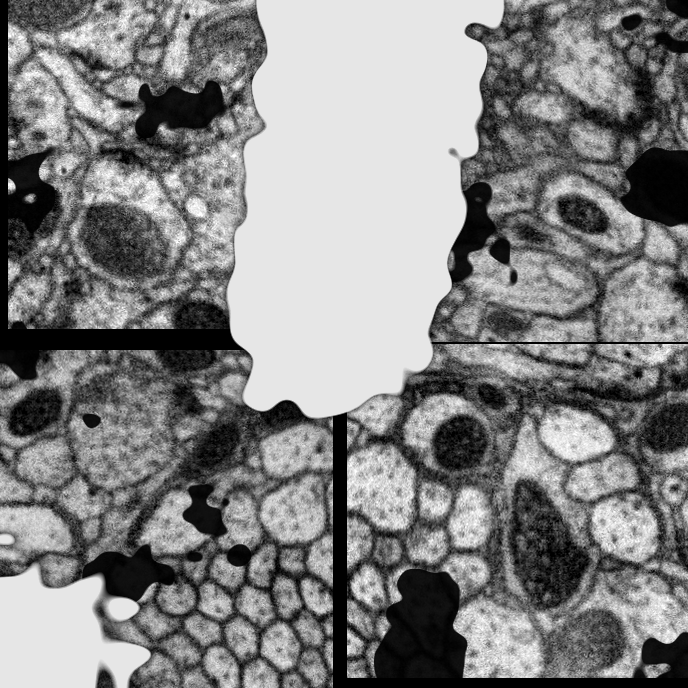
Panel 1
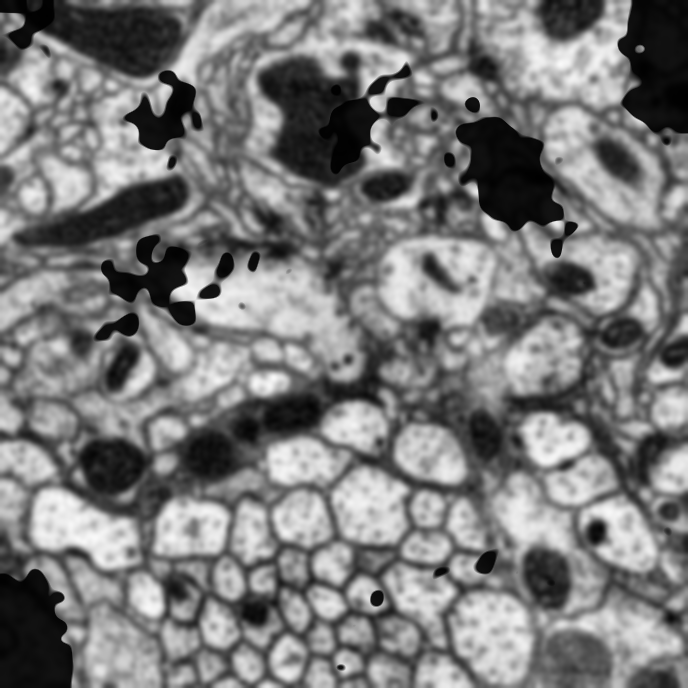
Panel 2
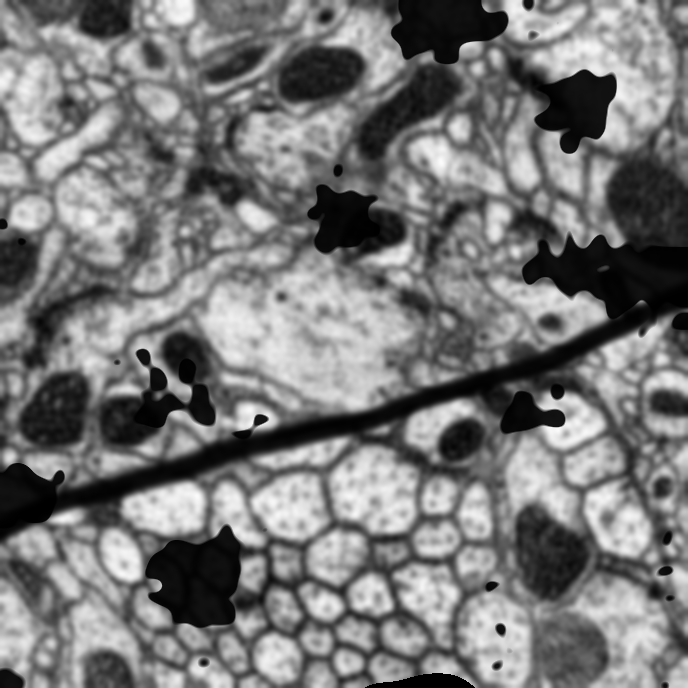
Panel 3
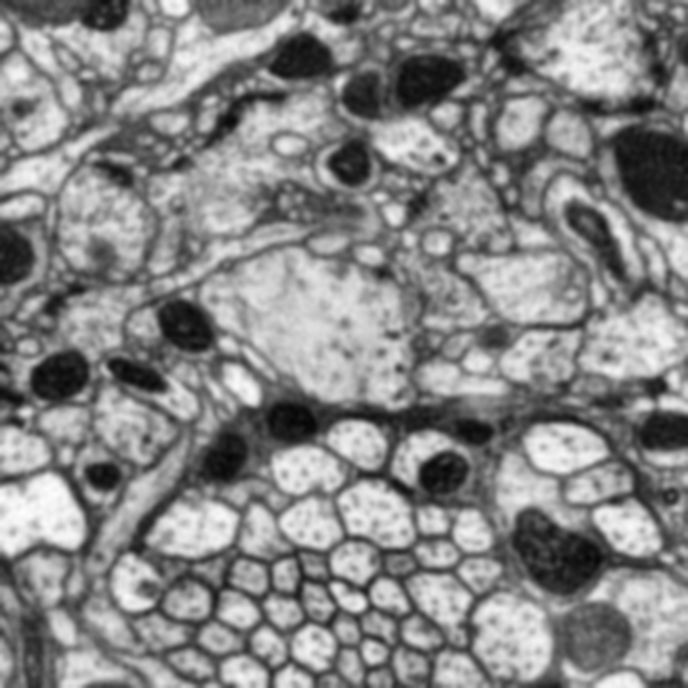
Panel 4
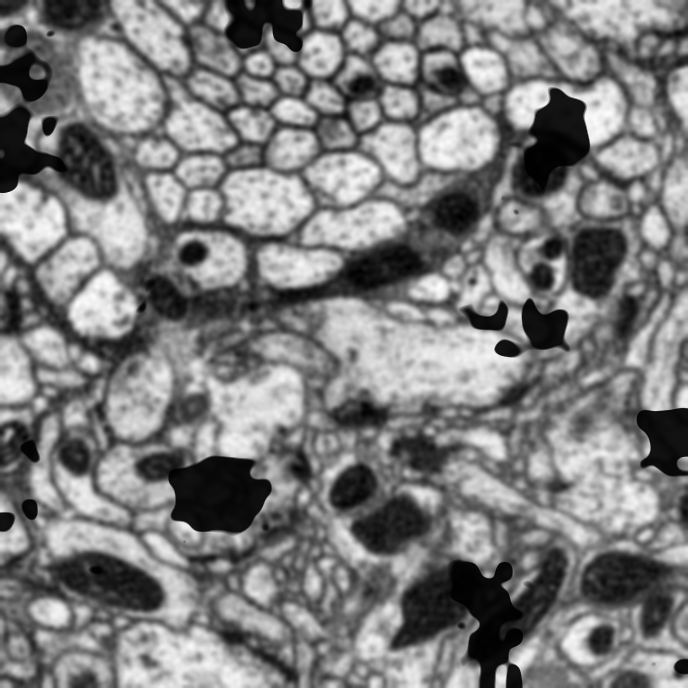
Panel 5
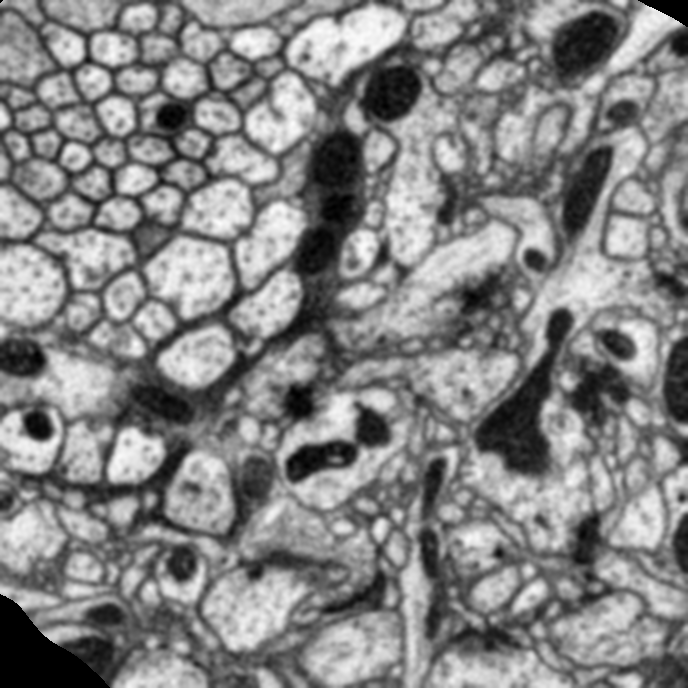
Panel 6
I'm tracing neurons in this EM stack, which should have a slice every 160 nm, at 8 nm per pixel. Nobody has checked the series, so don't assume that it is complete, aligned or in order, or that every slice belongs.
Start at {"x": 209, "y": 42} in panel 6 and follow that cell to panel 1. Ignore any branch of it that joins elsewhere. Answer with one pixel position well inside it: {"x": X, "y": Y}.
{"x": 151, "y": 618}

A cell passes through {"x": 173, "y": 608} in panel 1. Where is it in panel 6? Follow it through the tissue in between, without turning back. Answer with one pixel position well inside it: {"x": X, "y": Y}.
{"x": 225, "y": 72}

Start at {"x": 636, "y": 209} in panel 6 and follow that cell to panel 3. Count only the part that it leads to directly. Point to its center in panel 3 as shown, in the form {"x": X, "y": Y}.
{"x": 30, "y": 214}

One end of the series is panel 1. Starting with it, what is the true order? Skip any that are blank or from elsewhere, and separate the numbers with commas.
1, 4, 3, 5, 2, 6

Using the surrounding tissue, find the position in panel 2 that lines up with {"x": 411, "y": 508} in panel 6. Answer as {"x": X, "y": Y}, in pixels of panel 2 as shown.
{"x": 437, "y": 184}

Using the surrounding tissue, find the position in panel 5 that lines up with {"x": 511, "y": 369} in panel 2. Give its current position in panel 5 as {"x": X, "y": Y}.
{"x": 163, "y": 363}

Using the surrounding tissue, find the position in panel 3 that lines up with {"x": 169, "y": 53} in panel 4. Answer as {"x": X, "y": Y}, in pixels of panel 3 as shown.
{"x": 163, "y": 59}

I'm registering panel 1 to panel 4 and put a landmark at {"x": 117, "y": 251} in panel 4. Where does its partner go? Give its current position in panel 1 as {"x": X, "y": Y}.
{"x": 135, "y": 236}

